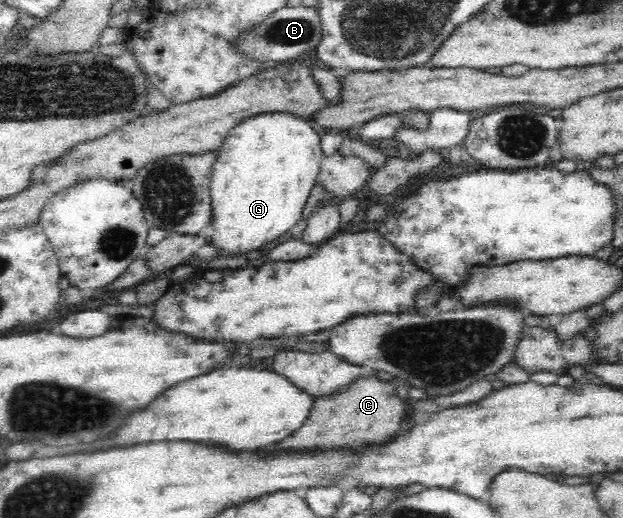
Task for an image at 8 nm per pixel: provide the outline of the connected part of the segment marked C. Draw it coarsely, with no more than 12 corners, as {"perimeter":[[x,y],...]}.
{"perimeter":[[377,371],[314,396],[309,421],[277,443],[329,449],[381,443],[406,401]]}

